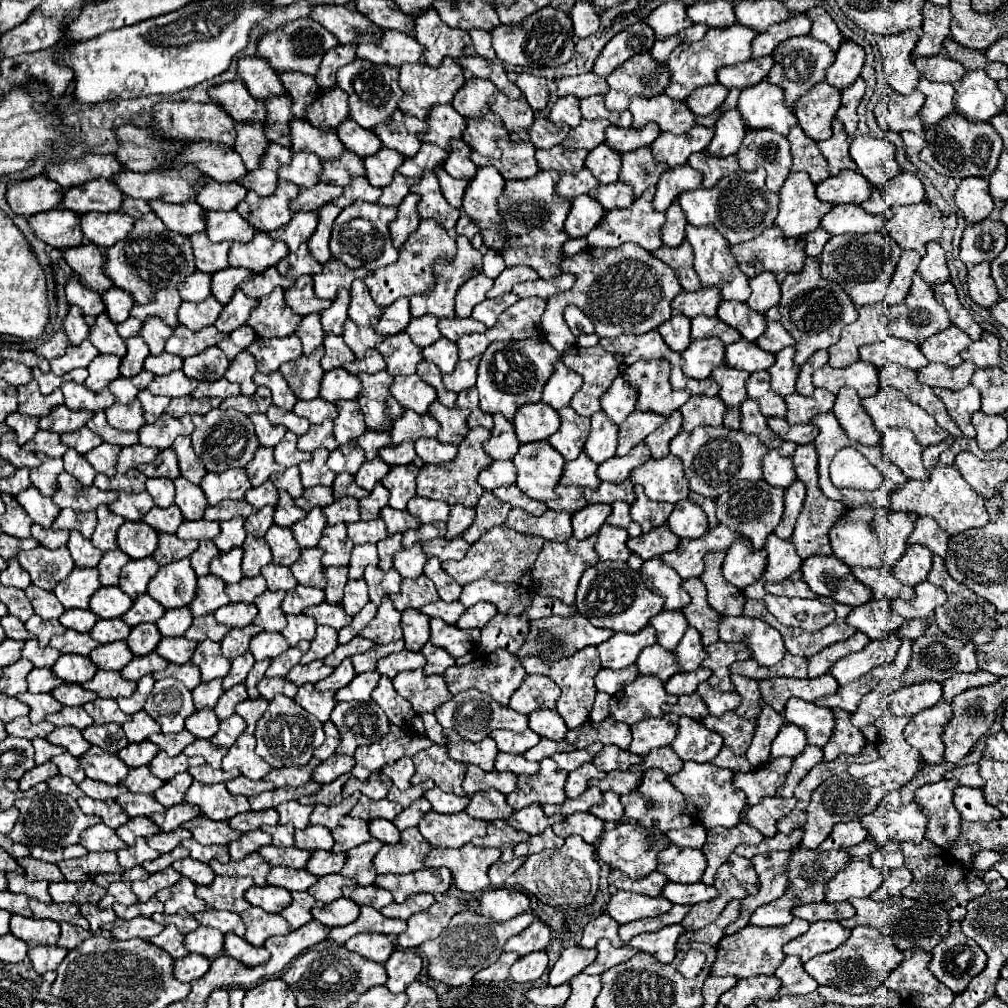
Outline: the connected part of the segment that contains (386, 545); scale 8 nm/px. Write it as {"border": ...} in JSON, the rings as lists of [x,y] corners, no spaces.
{"border":[[[395,534],[395,536],[389,536],[381,542],[377,542],[377,548],[379,548],[379,568],[381,570],[391,570],[393,568],[393,554],[397,554],[397,550],[403,550],[401,546],[401,540],[403,540],[403,534]]]}

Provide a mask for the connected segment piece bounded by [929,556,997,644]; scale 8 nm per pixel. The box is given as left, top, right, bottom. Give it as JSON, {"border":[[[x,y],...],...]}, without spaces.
{"border":[[[933,556],[933,568],[929,572],[929,582],[939,584],[947,592],[947,604],[943,604],[941,608],[935,610],[935,620],[947,636],[959,638],[959,640],[965,640],[971,644],[983,644],[983,642],[991,640],[991,632],[997,628],[997,622],[993,618],[995,616],[993,604],[985,602],[981,596],[973,594],[965,584],[955,582],[949,576],[949,572],[947,572],[947,568],[939,556]]]}

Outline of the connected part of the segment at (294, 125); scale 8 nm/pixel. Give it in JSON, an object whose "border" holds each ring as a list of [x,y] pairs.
{"border":[[[307,120],[291,122],[291,140],[293,152],[313,152],[321,160],[337,160],[337,156],[345,152],[345,146],[335,130],[319,130]]]}

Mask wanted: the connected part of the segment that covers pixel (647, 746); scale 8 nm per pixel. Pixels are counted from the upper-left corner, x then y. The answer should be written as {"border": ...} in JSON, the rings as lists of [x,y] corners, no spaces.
{"border":[[[665,714],[661,718],[647,718],[631,726],[633,742],[629,746],[629,752],[645,756],[651,748],[669,746],[679,730],[679,716],[677,714]]]}

